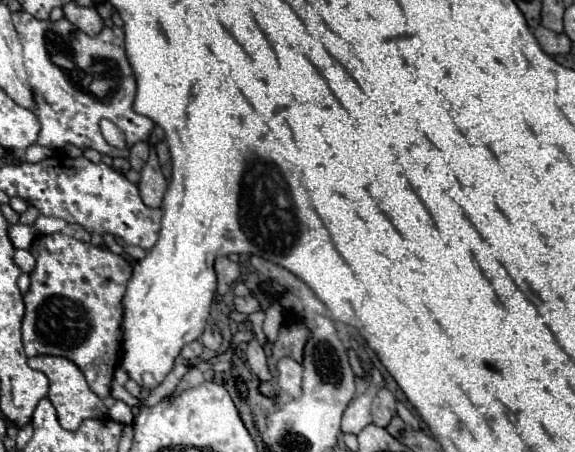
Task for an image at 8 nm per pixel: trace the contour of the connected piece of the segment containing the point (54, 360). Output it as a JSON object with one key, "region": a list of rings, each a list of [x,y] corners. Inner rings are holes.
{"region":[[[34,356],[34,358],[28,360],[28,366],[34,368],[34,370],[44,372],[48,376],[48,380],[50,380],[48,398],[52,400],[52,404],[58,410],[58,420],[60,420],[62,428],[66,428],[66,430],[78,430],[78,426],[86,418],[104,418],[104,416],[108,416],[108,408],[88,388],[84,374],[80,372],[80,368],[72,360],[62,358],[62,356]]]}

